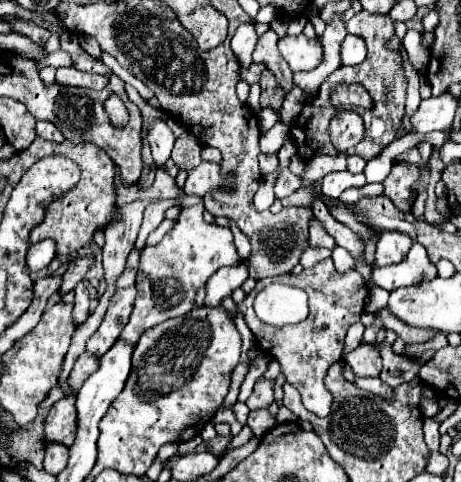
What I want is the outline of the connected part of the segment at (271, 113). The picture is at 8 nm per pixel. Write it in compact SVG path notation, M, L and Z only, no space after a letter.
M270 107L262 109L257 118L261 133L265 133L271 129L277 123L278 119L276 112Z

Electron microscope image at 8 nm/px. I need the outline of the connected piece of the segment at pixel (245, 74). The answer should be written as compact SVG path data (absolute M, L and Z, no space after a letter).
M260 63L260 65L250 65L248 69L242 69L242 81L246 81L248 85L256 83L256 81L260 79L260 75L262 75L264 69L266 69L264 63Z

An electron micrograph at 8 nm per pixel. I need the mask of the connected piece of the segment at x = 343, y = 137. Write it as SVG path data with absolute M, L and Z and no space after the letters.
M340 111L330 123L330 137L336 151L346 151L364 137L362 117L354 111Z

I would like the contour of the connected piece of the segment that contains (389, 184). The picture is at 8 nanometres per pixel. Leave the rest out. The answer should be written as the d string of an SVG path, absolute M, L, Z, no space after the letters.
M394 163L390 175L384 179L384 189L390 201L400 209L400 211L410 211L410 195L412 195L412 185L420 179L420 169L408 163Z

